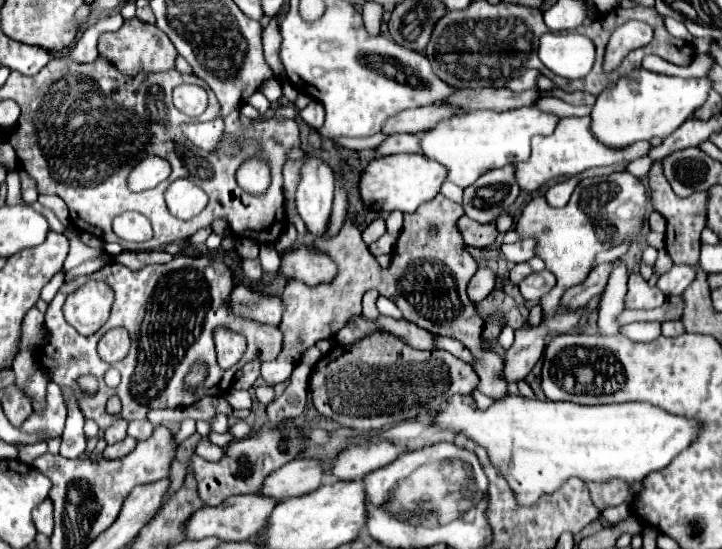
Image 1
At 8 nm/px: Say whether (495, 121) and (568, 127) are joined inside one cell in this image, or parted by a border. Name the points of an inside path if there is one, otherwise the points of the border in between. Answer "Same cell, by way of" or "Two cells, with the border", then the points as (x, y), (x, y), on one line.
Two cells, with the border (511, 164), (513, 161), (528, 160), (529, 153), (531, 152), (531, 139), (536, 134), (550, 135), (553, 132), (553, 129), (556, 127), (559, 118)

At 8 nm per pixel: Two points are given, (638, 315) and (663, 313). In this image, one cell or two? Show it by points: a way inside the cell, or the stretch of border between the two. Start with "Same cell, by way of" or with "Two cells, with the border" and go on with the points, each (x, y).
Same cell, by way of (650, 316)

